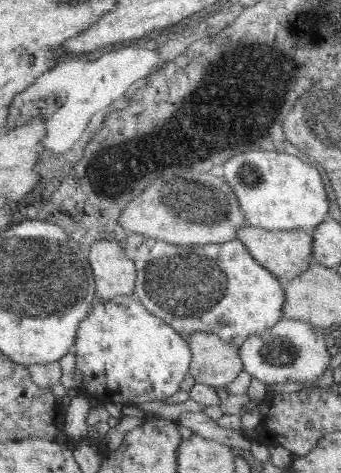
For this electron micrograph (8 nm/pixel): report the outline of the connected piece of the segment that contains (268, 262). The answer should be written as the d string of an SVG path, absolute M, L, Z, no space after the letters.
M246 225L241 230L237 230L237 239L247 247L251 257L257 260L261 266L269 270L277 279L291 281L298 278L307 270L313 260L311 251L312 234L300 230L265 230L259 227Z

